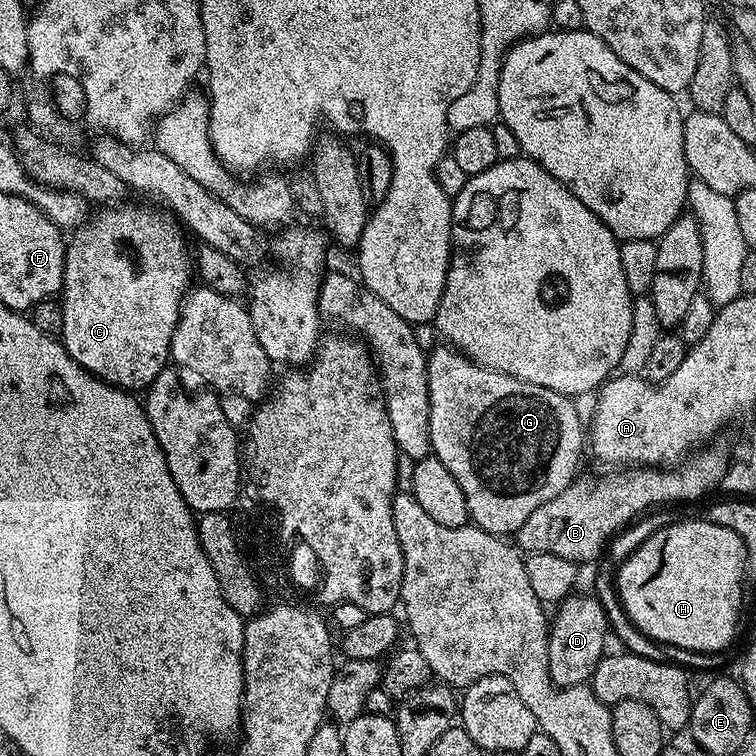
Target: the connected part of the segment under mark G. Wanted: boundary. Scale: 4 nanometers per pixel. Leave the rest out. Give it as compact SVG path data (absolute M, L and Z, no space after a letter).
M451 347L436 348L427 353L428 357L428 385L430 386L430 442L432 443L431 455L438 457L442 466L458 478L458 486L462 486L462 494L466 494L466 506L471 523L476 527L486 530L490 534L501 538L511 537L550 498L558 498L562 490L571 486L572 481L577 479L576 467L580 464L580 455L586 452L586 428L576 413L575 403L569 397L558 394L554 390L546 390L542 386L534 386L530 382L522 382L513 376L507 376L501 372L495 372L489 368L483 368L475 364L468 356L453 350Z

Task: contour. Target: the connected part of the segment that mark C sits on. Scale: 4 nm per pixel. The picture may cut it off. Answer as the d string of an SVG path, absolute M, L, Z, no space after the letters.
M129 202L121 203L119 206L104 206L99 209L100 212L93 215L83 226L75 229L71 233L64 249L64 286L62 289L62 303L64 306L64 335L62 343L64 348L78 362L80 368L85 368L90 375L97 380L103 380L106 384L111 384L114 388L125 390L147 389L149 384L158 378L162 369L169 367L170 353L172 350L172 339L176 323L180 317L180 307L184 305L184 298L190 291L188 284L188 268L190 272L190 252L184 248L179 234L176 232L178 221L171 212L159 210L160 212L144 212L136 208Z

